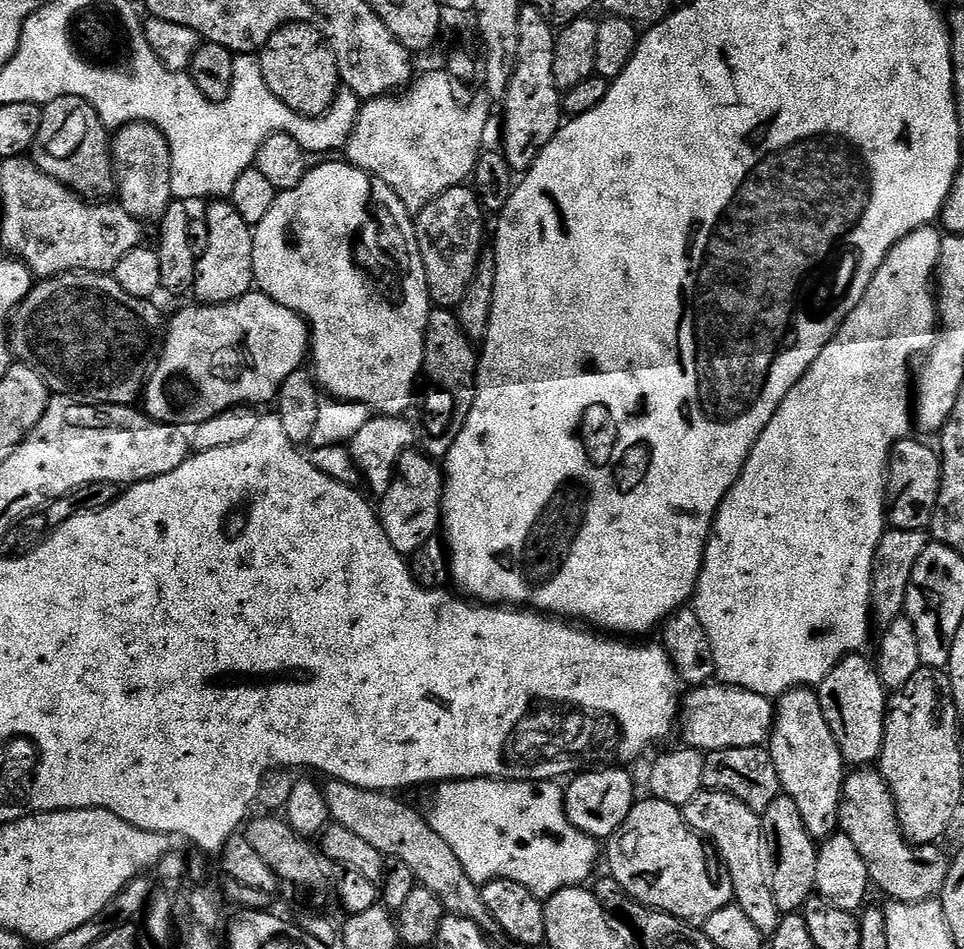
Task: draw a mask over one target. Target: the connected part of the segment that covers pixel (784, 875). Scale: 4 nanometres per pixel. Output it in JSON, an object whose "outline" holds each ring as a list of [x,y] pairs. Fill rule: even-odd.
{"outline":[[[781,794],[770,802],[770,806],[762,813],[766,842],[772,848],[774,858],[774,902],[778,902],[781,914],[796,914],[803,909],[805,902],[816,892],[816,875],[818,874],[817,841],[810,838],[806,830],[806,822],[802,822],[802,810],[794,802],[794,798]]]}

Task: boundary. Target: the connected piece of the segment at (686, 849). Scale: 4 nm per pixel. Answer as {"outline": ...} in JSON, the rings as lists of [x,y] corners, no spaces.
{"outline":[[[651,798],[637,799],[626,814],[626,822],[606,841],[611,879],[617,880],[627,896],[665,912],[685,924],[703,926],[722,906],[733,903],[731,883],[715,884],[708,869],[705,841],[686,822],[681,805]]]}

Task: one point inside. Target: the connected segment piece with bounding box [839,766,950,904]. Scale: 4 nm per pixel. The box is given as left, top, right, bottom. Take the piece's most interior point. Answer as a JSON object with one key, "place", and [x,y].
{"place":[908,875]}

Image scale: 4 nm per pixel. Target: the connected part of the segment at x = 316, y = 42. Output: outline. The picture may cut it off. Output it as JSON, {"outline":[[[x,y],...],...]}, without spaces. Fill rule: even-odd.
{"outline":[[[307,22],[298,24],[285,24],[278,29],[264,43],[264,47],[258,53],[258,59],[262,66],[262,78],[266,78],[266,86],[280,101],[286,106],[290,106],[295,112],[300,112],[303,116],[322,116],[330,111],[332,103],[336,100],[337,92],[341,91],[340,71],[336,54],[332,47],[324,39],[324,33],[319,27],[313,26]]]}

